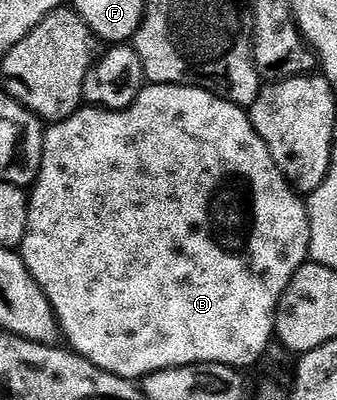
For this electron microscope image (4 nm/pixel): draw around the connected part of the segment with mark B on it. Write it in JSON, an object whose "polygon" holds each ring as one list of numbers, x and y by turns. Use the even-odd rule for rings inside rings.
{"polygon":[[152,83,144,86,138,97,135,98,135,102,123,111,104,111,101,107,87,105,76,111,74,115,70,115,68,119,62,119,60,123,50,124,45,131,45,149,43,150,43,160,41,161,41,173,30,188,29,198,31,201,29,205,29,225,23,238,21,254,29,273,37,281,37,285,41,285,41,289,47,294,47,299,53,305,65,343,67,339,66,346,74,351,76,355,85,357,90,363,100,367,102,371,108,371,122,379,142,381,148,375,158,371,184,367,185,365,197,365,198,363,227,363,230,367,238,367,240,369,254,368,258,364,259,358,267,352,267,348,272,346,273,336,275,335,275,315,279,312,279,302,289,285,289,281,293,281,297,269,301,269,309,259,310,223,307,216,307,204,301,198,300,192,296,191,287,182,287,179,281,173,281,169,277,169,277,161,273,161,273,153,269,153,265,141,261,141,257,129,253,129,250,114,235,103,225,101,200,87]]}

